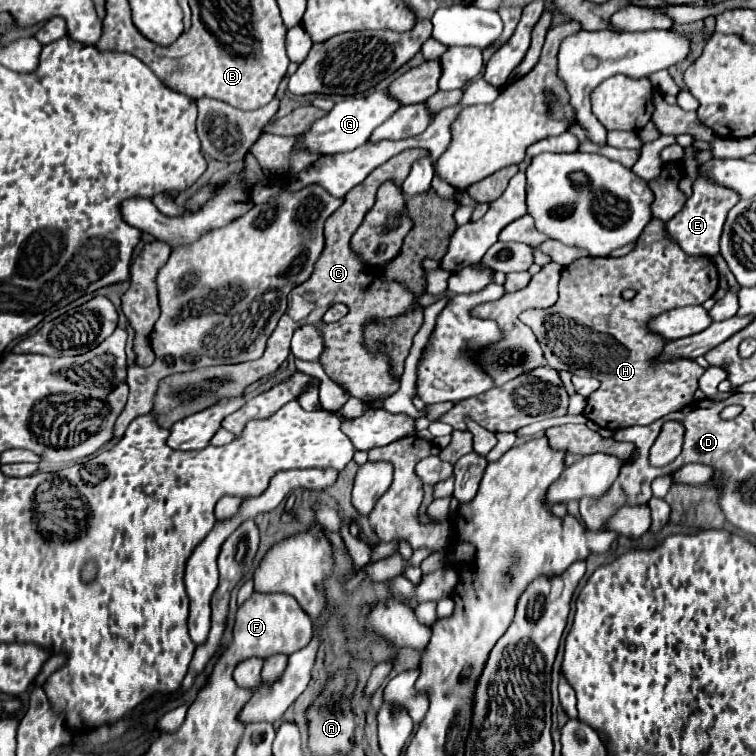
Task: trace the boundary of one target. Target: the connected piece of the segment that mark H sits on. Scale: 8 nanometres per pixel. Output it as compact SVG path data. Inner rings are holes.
M650 219L650 223L644 227L640 239L636 241L636 247L634 247L628 255L624 255L624 257L580 257L580 259L572 261L570 265L566 265L566 267L562 269L562 273L560 273L560 295L558 295L558 301L556 301L552 307L548 307L548 309L526 309L526 311L520 315L520 321L526 323L526 325L534 331L534 335L536 335L536 339L538 339L538 343L540 343L540 347L542 347L542 351L544 351L544 357L546 357L546 361L548 361L550 367L562 369L562 371L570 371L572 375L594 377L594 379L600 381L600 389L594 391L594 393L588 397L588 405L586 405L586 409L584 409L584 417L586 417L586 419L592 419L592 421L601 428L608 427L608 430L616 431L618 429L624 429L624 427L630 427L630 425L650 425L650 423L654 423L656 419L660 419L660 417L664 417L664 415L668 415L668 413L672 413L672 411L684 409L686 405L690 405L690 403L694 401L692 397L694 397L694 393L696 393L696 389L698 389L698 379L702 377L704 369L702 369L696 361L690 361L690 359L676 359L676 361L670 361L670 363L652 365L650 359L656 357L656 355L662 351L662 347L664 347L666 341L660 339L658 335L652 335L650 331L646 331L646 321L648 321L650 317L654 317L654 315L658 315L658 313L662 313L662 311L674 309L674 307L704 303L706 299L710 299L710 297L716 293L716 289L718 289L718 269L716 269L712 257L708 257L708 255L690 257L688 253L682 251L682 247L680 247L674 239L670 239L670 237L666 235L666 223L664 223L664 221L660 221L660 219ZM624 289L636 289L634 299L626 301L626 299L622 297L622 291L624 291Z

